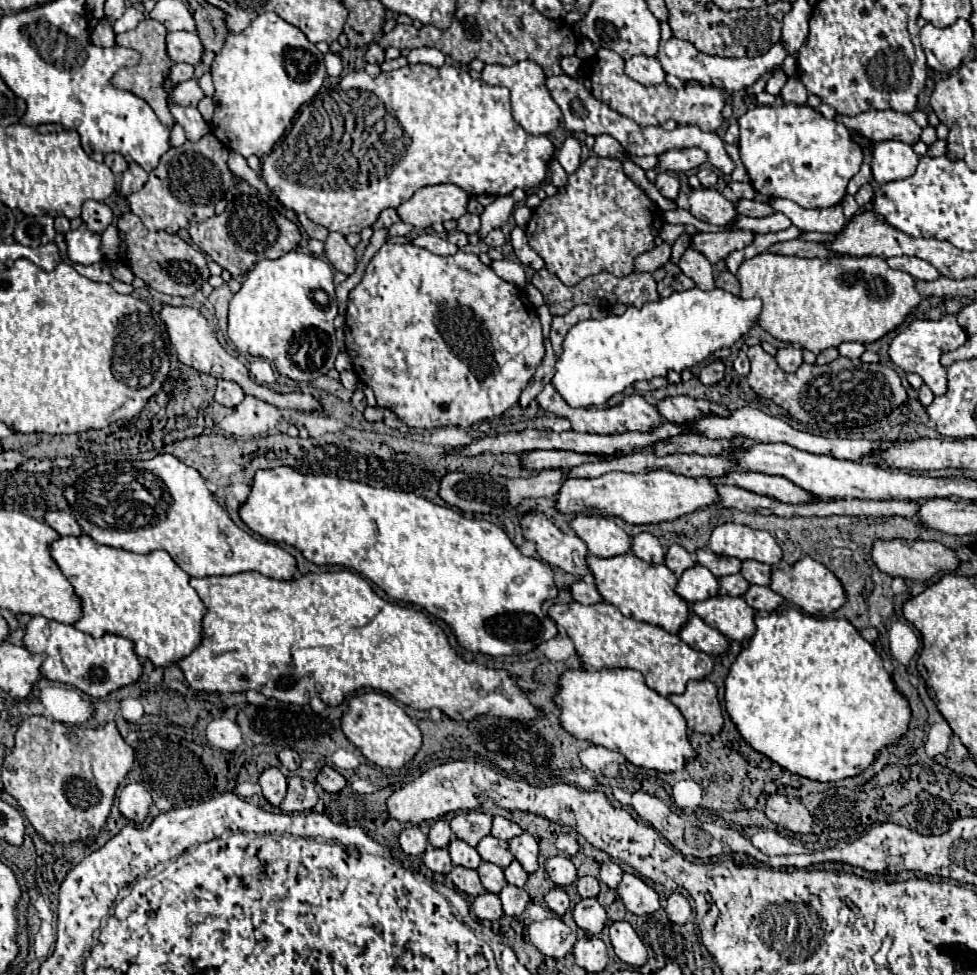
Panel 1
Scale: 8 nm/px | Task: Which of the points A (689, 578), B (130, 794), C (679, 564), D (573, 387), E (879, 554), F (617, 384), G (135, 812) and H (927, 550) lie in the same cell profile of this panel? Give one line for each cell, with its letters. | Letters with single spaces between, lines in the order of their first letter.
A
B G
C
D F
E H

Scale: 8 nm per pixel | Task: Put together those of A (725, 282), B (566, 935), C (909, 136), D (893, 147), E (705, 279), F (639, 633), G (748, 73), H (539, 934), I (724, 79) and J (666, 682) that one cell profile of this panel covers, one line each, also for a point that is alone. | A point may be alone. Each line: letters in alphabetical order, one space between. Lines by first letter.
A
B H
C
D
E
F J
G I

